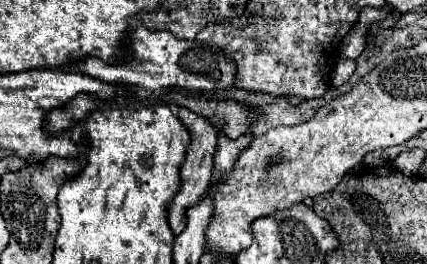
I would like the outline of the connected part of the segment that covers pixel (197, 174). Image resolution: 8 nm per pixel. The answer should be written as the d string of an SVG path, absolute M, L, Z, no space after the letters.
M180 107L176 115L178 115L178 119L182 121L182 125L190 133L190 145L186 149L186 159L184 159L184 163L180 167L180 183L182 183L182 187L178 189L178 195L174 195L174 199L168 203L168 223L170 223L170 229L172 229L174 235L182 233L182 229L186 227L186 211L190 207L198 205L200 199L204 197L206 189L210 187L210 179L214 175L212 161L214 161L214 151L216 151L216 143L218 143L216 129L204 117L200 117L196 113L190 113L184 107Z

